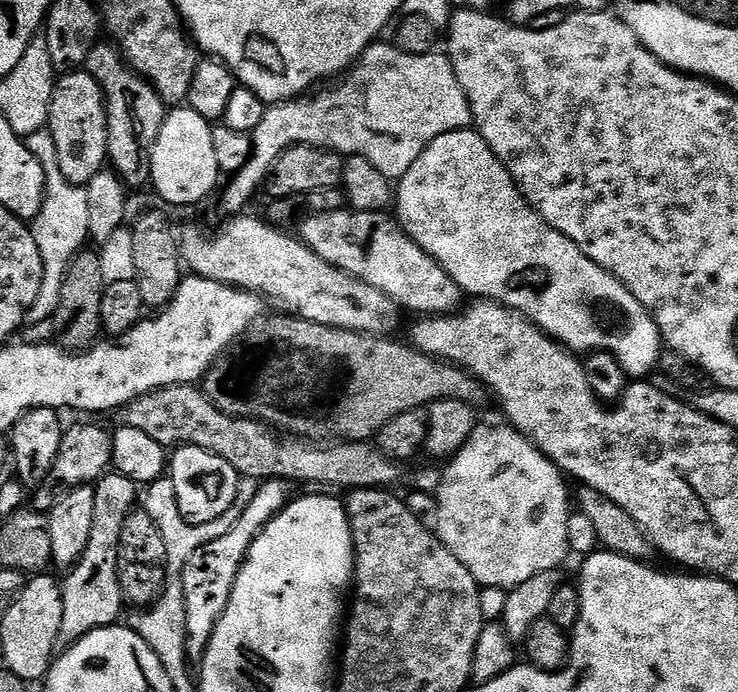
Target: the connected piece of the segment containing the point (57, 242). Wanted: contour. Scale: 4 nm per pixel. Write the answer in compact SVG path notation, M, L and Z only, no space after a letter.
M47 130L35 132L26 138L30 154L38 158L38 166L44 171L44 201L38 210L35 220L31 221L30 227L34 234L34 242L38 242L38 254L42 254L42 287L38 289L38 298L34 298L34 306L30 306L27 323L40 324L43 320L51 321L56 315L56 307L62 298L62 282L68 273L68 267L76 253L81 251L89 243L89 201L87 190L84 186L66 182L62 170L58 170L58 150L54 150L54 138Z

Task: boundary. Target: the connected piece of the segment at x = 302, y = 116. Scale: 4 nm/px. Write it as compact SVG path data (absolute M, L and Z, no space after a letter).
M374 42L342 78L316 91L265 107L262 122L250 133L252 153L248 161L224 188L224 208L228 214L240 214L247 209L244 207L255 198L256 191L265 187L274 162L296 144L325 148L345 158L361 156L378 166L386 179L396 182L418 162L418 154L434 138L472 124L466 94L447 55L439 51L415 56Z

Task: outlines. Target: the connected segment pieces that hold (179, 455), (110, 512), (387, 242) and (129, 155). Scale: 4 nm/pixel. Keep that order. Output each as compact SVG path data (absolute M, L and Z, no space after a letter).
M189 444L177 447L171 453L166 472L172 475L172 496L176 499L176 508L180 516L188 524L212 524L220 520L232 508L236 494L240 490L242 477L226 462L226 458L218 458L218 454L210 454L210 450L202 450Z
M112 470L95 481L96 497L94 498L94 518L90 526L88 540L80 551L80 559L73 568L67 569L65 580L62 580L62 630L58 630L57 649L63 650L77 644L86 634L90 634L99 628L111 628L117 623L120 611L126 608L124 591L120 589L118 578L118 546L120 545L121 528L129 513L137 507L136 492L138 485L130 478L120 475Z
M345 206L336 212L313 212L305 217L298 236L307 248L330 266L374 286L374 290L382 290L405 313L417 312L420 318L447 316L461 307L458 282L414 243L387 211L358 212Z
M97 42L92 47L83 71L89 72L100 83L100 88L104 92L104 106L108 111L108 158L111 171L117 174L129 189L140 190L150 180L149 149L164 124L166 105L152 89L152 85L143 80L124 61L119 47L104 43Z

